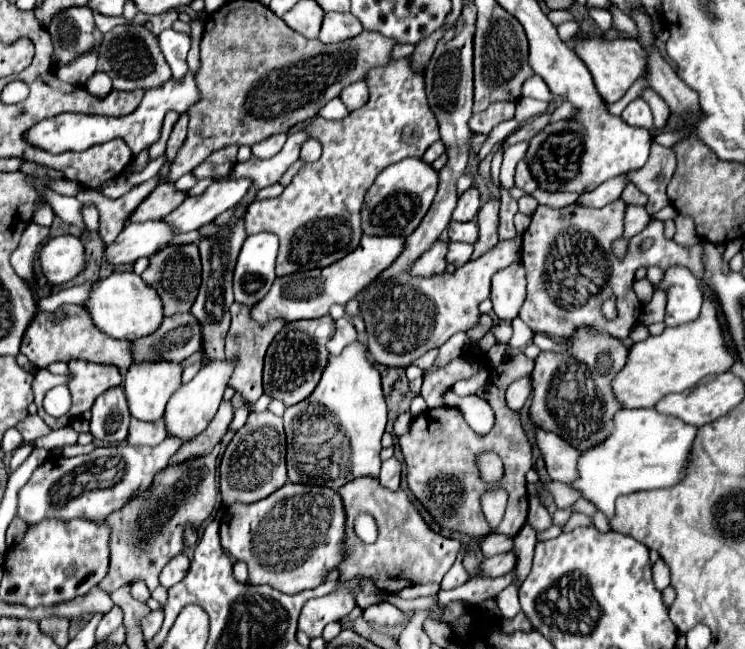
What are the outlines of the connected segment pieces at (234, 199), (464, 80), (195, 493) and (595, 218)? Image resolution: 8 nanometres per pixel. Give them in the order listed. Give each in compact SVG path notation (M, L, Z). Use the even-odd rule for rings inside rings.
M215 180L203 194L187 198L179 208L175 208L165 220L173 224L175 232L197 230L203 224L209 224L221 212L233 208L243 200L251 180Z
M473 4L465 6L453 28L437 42L435 54L425 70L425 88L427 88L427 100L431 110L435 112L435 118L439 120L441 130L441 142L445 144L447 164L439 172L439 190L433 200L433 206L429 208L427 216L419 224L419 228L407 236L405 248L399 254L399 258L379 274L377 280L387 280L387 276L395 276L395 272L403 272L403 268L411 268L411 264L425 252L425 248L431 248L431 242L435 242L441 232L451 222L451 212L457 204L457 180L465 174L467 162L469 162L469 150L471 150L471 136L467 122L473 112L473 26L475 26L477 10Z
M219 446L207 456L187 460L187 464L169 464L163 472L157 472L151 488L143 496L135 496L119 512L113 512L103 520L103 524L111 524L111 564L107 576L97 584L103 592L111 594L131 580L143 580L149 592L159 586L159 574L165 564L185 548L185 528L199 528L215 508L217 456Z
M619 198L611 204L607 204L605 208L585 208L581 204L571 204L565 208L549 208L549 206L539 206L531 218L531 226L525 230L523 234L523 250L521 250L521 260L523 266L527 270L527 300L521 306L519 318L533 330L539 334L547 334L551 338L571 338L579 328L591 328L593 332L601 332L601 334L609 334L615 336L619 340L627 340L629 332L633 330L633 326L637 324L639 312L641 312L641 304L633 292L633 280L635 280L635 272L645 266L657 266L661 270L667 270L671 266L683 266L687 270L691 270L691 274L701 280L703 278L703 242L691 246L691 248L683 248L681 244L675 244L673 240L667 240L663 236L665 224L659 220L651 220L651 224L637 236L633 236L629 240L627 252L625 256L617 256L613 252L613 242L617 238L623 236L623 218L625 218L625 208L627 204ZM651 238L655 244L647 250L647 252L639 252L639 242ZM611 296L617 296L617 310L619 316L617 320L611 324L607 320L603 320L601 316L601 304Z

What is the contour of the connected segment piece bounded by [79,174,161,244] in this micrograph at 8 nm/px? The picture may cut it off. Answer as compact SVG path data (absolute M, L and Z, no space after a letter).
M157 174L155 178L133 186L127 194L123 194L117 200L111 200L107 196L103 196L97 190L89 190L83 188L79 192L79 200L81 202L93 202L99 210L99 236L105 244L111 244L115 240L115 236L119 236L119 232L129 224L131 212L135 212L135 208L141 204L141 200L147 198L149 192L155 190L155 186L159 186L161 176Z

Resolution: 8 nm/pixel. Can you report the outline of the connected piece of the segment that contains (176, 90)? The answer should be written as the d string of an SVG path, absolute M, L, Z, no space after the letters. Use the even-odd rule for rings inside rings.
M187 70L187 76L183 76L183 80L171 78L171 80L167 80L167 84L147 90L139 108L133 114L121 117L89 116L89 114L71 114L71 112L59 114L55 118L41 120L41 124L35 124L27 132L27 142L31 142L33 146L37 146L49 154L61 154L65 150L87 150L93 144L103 144L113 138L123 138L129 144L129 148L133 150L133 154L139 154L143 148L149 148L159 138L163 116L167 112L174 110L179 114L185 113L187 106L192 106L198 101L199 90L195 86L193 72Z

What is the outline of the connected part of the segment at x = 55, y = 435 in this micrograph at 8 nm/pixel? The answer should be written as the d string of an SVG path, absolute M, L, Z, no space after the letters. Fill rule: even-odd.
M67 426L67 428L53 430L49 436L43 436L39 440L35 440L33 444L41 446L41 448L47 448L47 450L53 450L53 448L63 448L63 446L75 444L75 442L77 442L77 432L71 426Z

